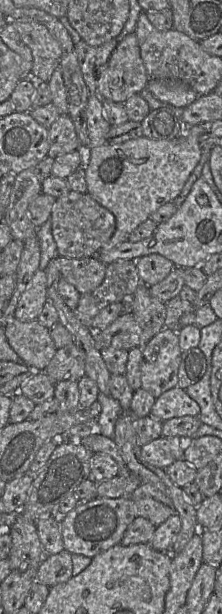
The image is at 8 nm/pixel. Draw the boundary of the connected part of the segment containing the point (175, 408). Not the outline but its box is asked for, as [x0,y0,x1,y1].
[150,386,199,422]

